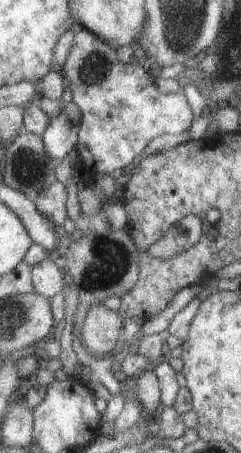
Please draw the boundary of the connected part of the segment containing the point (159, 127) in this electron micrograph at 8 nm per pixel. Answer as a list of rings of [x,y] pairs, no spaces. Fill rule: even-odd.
[[[85,28],[79,34],[73,36],[73,44],[69,48],[69,54],[67,54],[67,60],[65,60],[65,66],[63,66],[63,76],[69,82],[73,102],[79,106],[79,110],[83,114],[79,142],[77,142],[77,148],[75,148],[77,156],[79,156],[79,170],[81,170],[79,182],[85,184],[87,188],[91,188],[95,196],[99,196],[99,210],[97,210],[97,214],[89,218],[89,216],[83,216],[83,212],[79,212],[81,216],[73,224],[75,224],[75,230],[81,232],[83,236],[89,236],[89,234],[111,234],[113,232],[113,224],[107,218],[107,210],[109,210],[111,204],[115,204],[115,194],[113,196],[101,194],[99,188],[97,188],[97,180],[103,174],[111,176],[117,168],[125,168],[131,162],[137,164],[143,158],[145,148],[149,146],[151,140],[155,140],[161,134],[177,136],[177,134],[189,130],[189,126],[195,122],[195,116],[193,116],[193,110],[191,110],[191,106],[187,102],[187,96],[183,94],[183,88],[177,94],[163,94],[163,92],[159,92],[159,88],[155,86],[155,70],[145,70],[141,66],[141,62],[121,64],[117,60],[117,50],[107,46],[103,40],[97,38],[97,34],[89,32]]]

